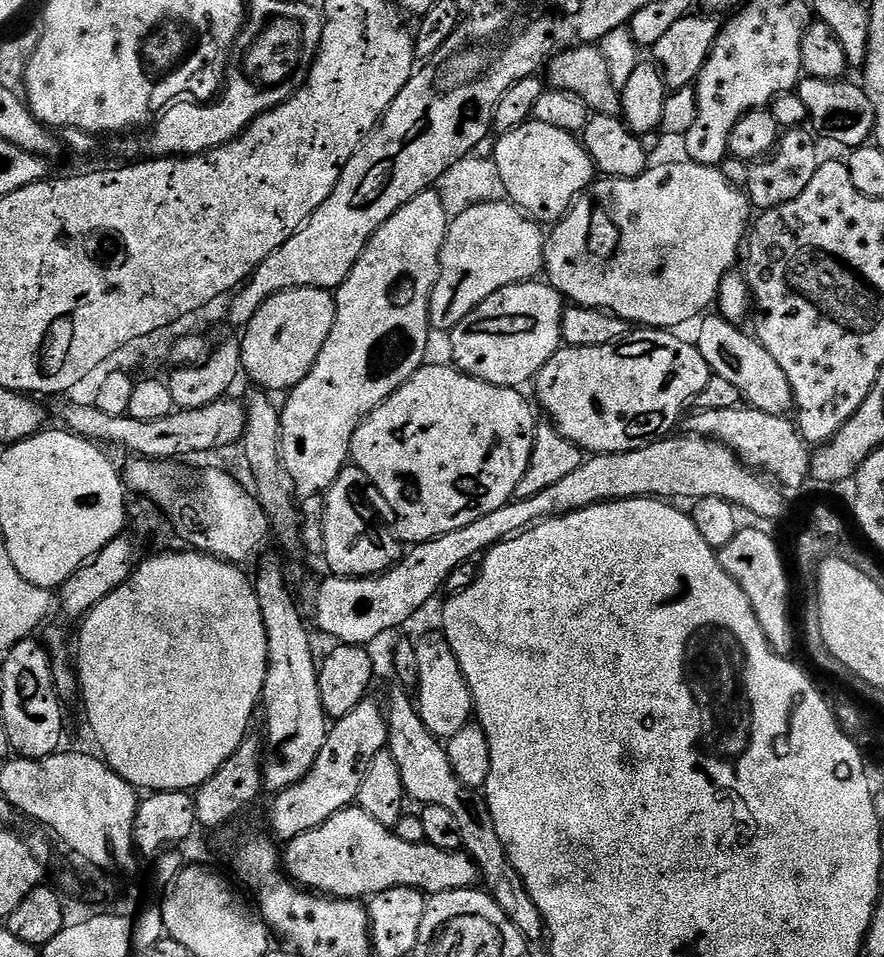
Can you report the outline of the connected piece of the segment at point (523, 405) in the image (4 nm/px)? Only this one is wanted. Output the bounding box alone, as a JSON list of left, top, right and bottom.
[350,363,538,546]

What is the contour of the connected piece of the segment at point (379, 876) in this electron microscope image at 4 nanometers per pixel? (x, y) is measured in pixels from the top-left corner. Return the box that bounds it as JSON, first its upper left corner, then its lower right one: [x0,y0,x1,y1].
[282,806,481,901]

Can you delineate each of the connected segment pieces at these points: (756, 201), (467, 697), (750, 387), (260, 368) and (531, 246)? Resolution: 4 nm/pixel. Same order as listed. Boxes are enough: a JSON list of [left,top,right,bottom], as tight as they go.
[[746,127,822,210],[414,631,474,742],[694,315,794,416],[240,288,336,393],[428,199,546,333]]

